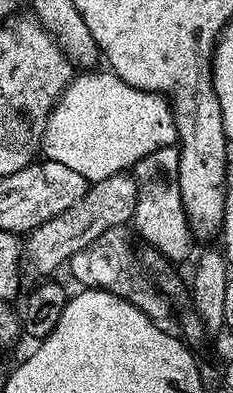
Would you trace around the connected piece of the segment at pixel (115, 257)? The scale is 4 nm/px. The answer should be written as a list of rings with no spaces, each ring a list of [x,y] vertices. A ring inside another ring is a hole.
[[[123,226],[107,230],[90,245],[79,250],[79,254],[75,254],[71,261],[73,276],[82,287],[113,293],[117,297],[131,301],[148,317],[165,322],[165,319],[168,316],[170,319],[171,316],[169,299],[154,287],[152,280],[145,274],[136,251],[133,252],[131,248],[131,240],[126,231],[128,229]]]

